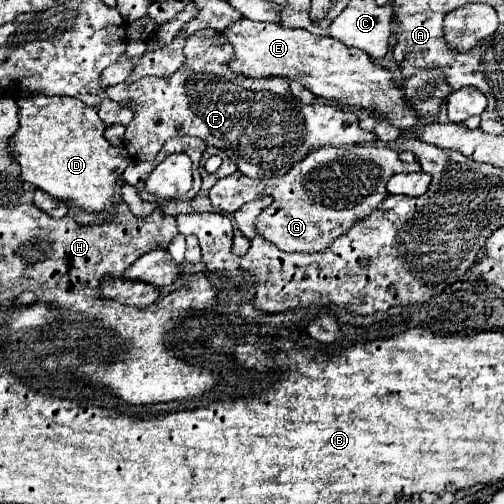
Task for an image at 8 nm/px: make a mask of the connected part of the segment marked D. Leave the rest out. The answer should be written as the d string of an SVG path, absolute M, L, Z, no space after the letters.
M22 90L16 96L16 104L20 114L20 128L16 130L16 134L10 136L8 148L14 160L22 168L22 178L58 200L78 204L86 212L110 210L112 198L114 198L114 184L132 160L128 158L124 146L118 148L106 142L104 138L106 126L98 118L94 106L86 106L84 102L78 102L76 98L54 98L46 94L30 94L26 90Z

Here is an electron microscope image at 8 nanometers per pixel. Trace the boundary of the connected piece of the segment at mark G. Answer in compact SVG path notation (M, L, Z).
M384 144L322 148L310 152L284 176L254 180L236 170L232 176L216 182L210 190L210 200L216 208L232 214L246 202L264 194L272 196L274 202L256 218L256 232L284 252L312 254L328 250L328 246L350 230L354 222L368 218L386 198L386 180L392 174L416 170L420 170L420 164L400 164L398 152Z

